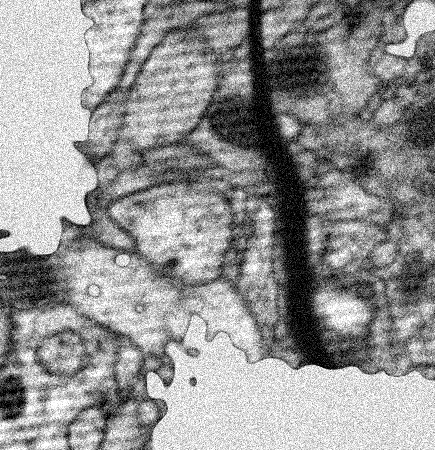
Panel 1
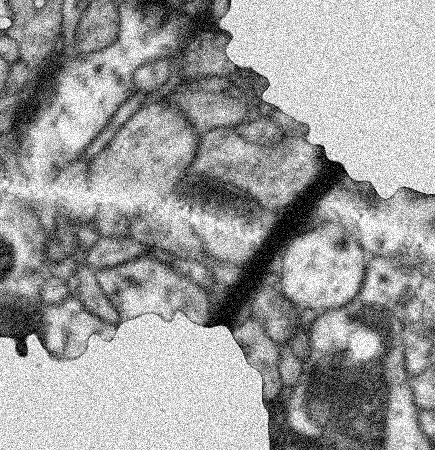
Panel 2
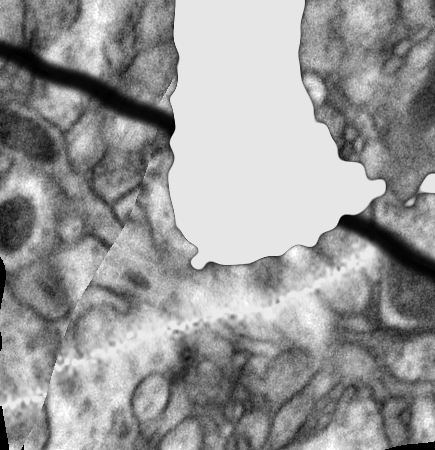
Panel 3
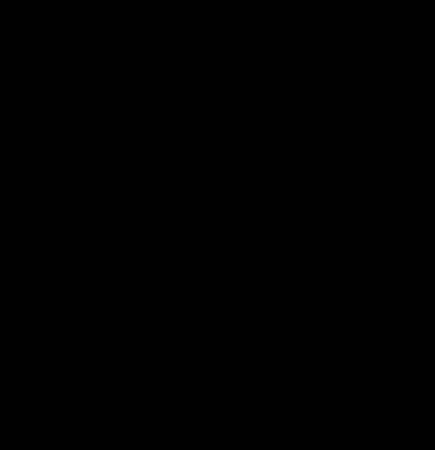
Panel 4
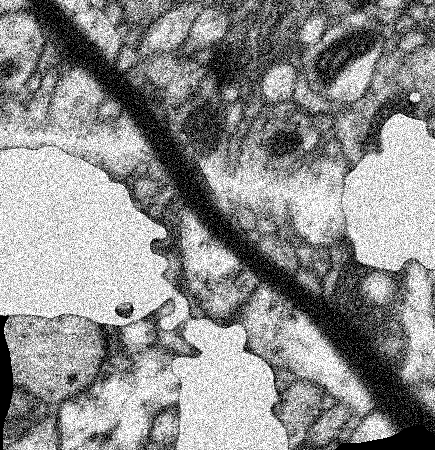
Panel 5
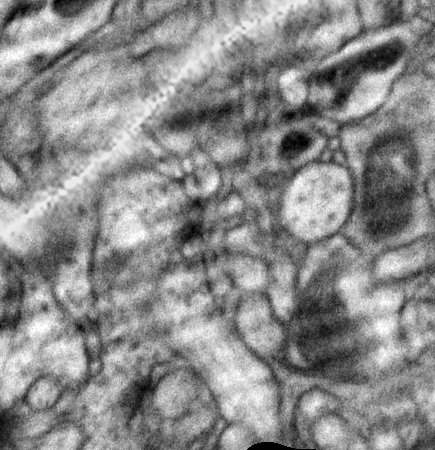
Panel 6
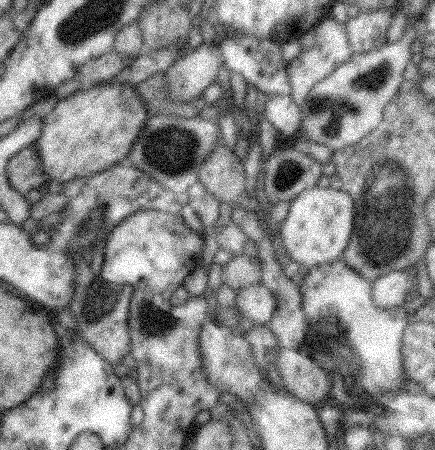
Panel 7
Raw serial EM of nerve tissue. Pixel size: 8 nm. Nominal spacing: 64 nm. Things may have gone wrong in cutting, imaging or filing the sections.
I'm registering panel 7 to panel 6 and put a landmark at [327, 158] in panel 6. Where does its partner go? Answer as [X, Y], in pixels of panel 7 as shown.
[323, 183]

